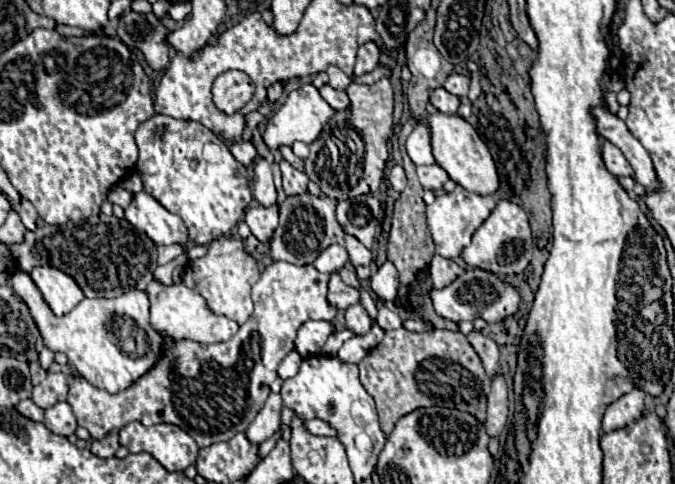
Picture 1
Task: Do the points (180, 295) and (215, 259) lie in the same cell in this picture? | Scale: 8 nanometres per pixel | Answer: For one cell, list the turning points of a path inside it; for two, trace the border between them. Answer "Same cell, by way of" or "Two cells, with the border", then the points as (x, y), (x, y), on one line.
Two cells, with the border (181, 282), (191, 287), (198, 294), (201, 294), (206, 299), (213, 313), (227, 316), (235, 320), (239, 325)

